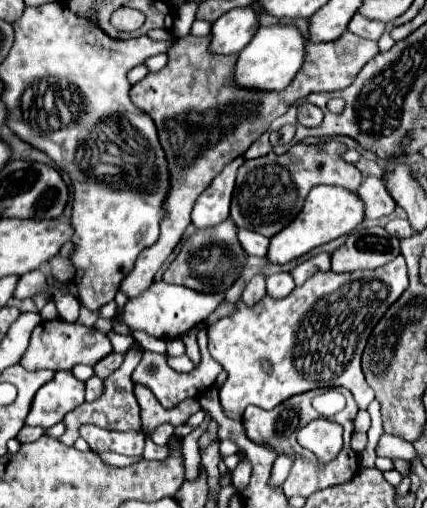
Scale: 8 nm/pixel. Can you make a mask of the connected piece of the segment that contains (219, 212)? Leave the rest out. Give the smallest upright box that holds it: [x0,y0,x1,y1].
[191,158,245,230]

